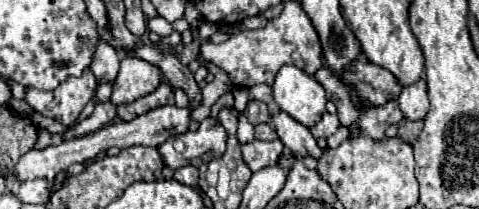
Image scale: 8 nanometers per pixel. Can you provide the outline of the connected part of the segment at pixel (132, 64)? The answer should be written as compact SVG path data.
M126 56L120 64L118 78L112 88L112 104L130 104L150 92L160 84L160 70L136 56Z

